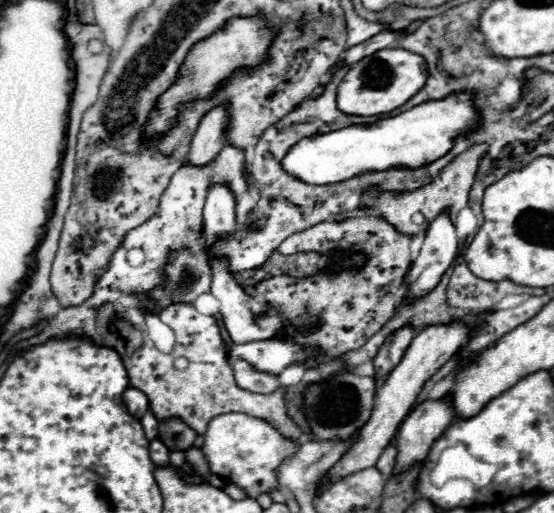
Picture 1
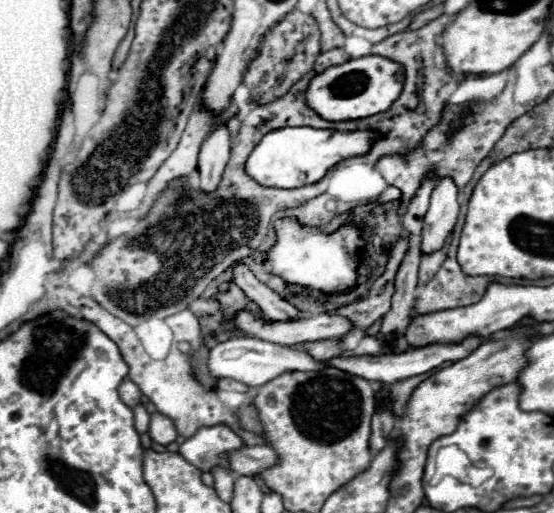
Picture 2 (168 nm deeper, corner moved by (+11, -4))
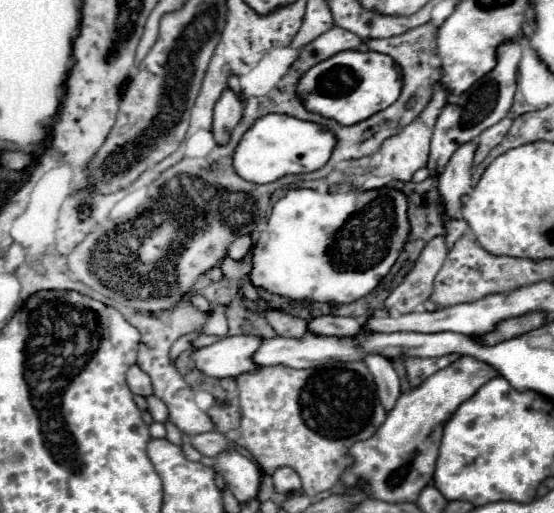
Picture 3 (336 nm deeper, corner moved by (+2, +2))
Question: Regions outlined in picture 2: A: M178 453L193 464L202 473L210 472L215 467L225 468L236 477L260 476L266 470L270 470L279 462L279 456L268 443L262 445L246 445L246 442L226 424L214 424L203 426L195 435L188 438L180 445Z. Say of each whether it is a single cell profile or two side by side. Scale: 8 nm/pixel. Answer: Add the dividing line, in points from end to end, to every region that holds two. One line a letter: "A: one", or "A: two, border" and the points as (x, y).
A: two, border (246, 445), (228, 455), (228, 469)

